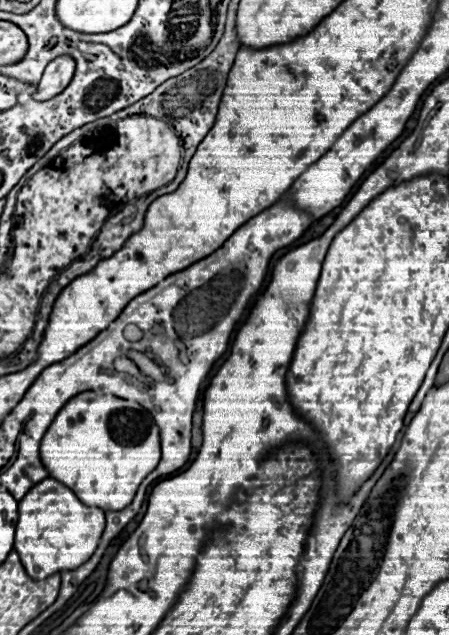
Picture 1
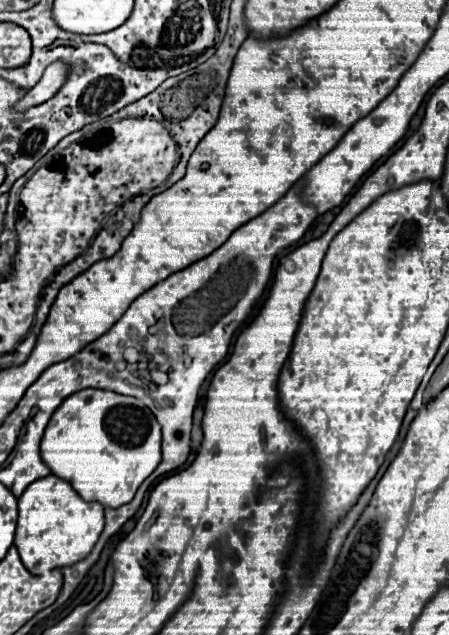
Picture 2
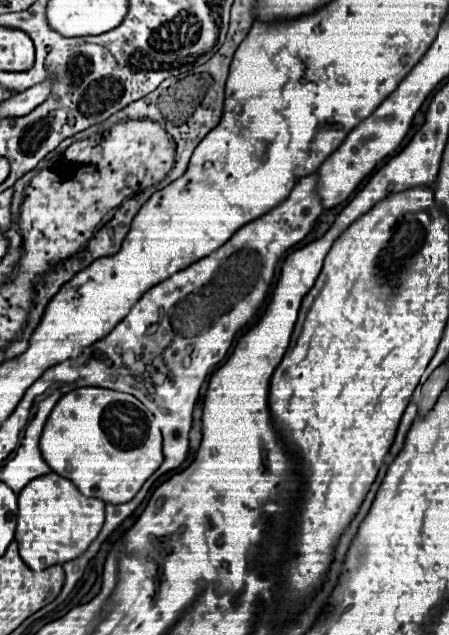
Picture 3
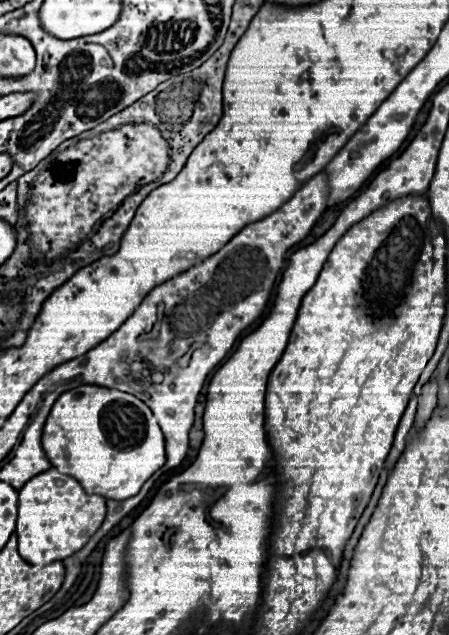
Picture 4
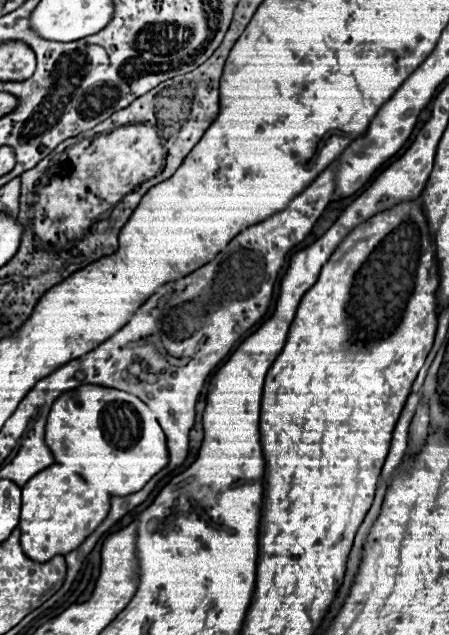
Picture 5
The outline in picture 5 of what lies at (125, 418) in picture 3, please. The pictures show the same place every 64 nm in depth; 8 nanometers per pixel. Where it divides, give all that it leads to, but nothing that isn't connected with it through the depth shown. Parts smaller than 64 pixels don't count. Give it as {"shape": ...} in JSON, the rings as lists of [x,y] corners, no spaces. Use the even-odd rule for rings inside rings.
{"shape":[[[80,386],[80,388],[76,388],[76,390],[70,390],[70,392],[62,394],[62,396],[54,402],[54,406],[52,406],[50,414],[48,414],[48,436],[46,436],[46,444],[48,444],[48,448],[52,450],[54,460],[56,460],[58,464],[72,466],[72,470],[74,470],[76,474],[84,476],[84,480],[88,480],[88,484],[92,484],[92,486],[98,488],[98,490],[106,490],[110,496],[128,496],[128,494],[134,494],[134,492],[142,490],[144,484],[146,484],[152,476],[156,476],[162,468],[168,466],[168,448],[166,448],[164,432],[162,432],[162,428],[158,426],[156,418],[152,416],[150,408],[148,408],[142,400],[138,400],[136,396],[132,396],[132,394],[128,394],[128,392],[112,390],[112,388],[100,390],[100,386]]]}

